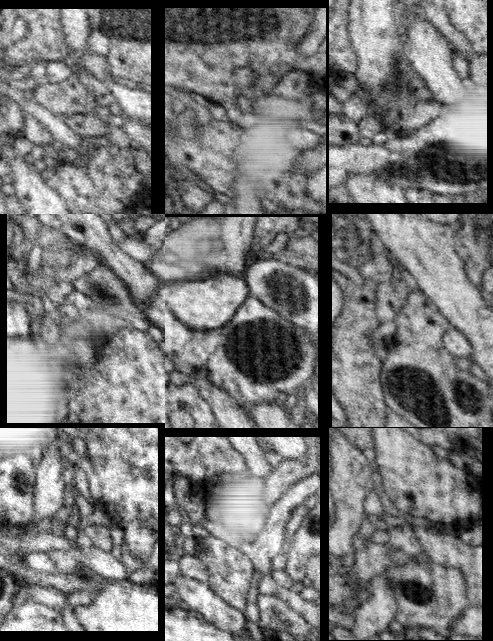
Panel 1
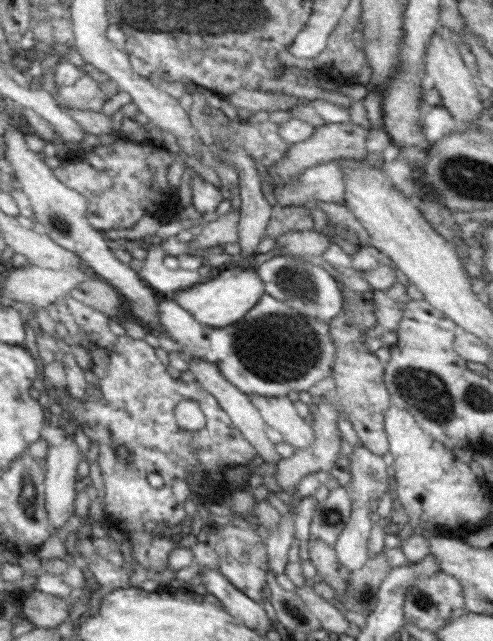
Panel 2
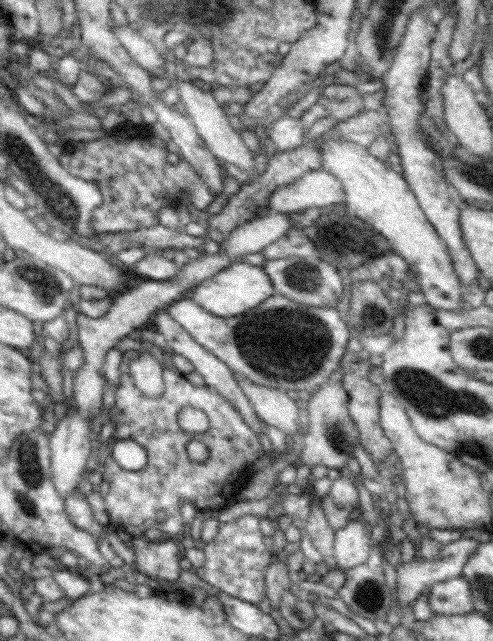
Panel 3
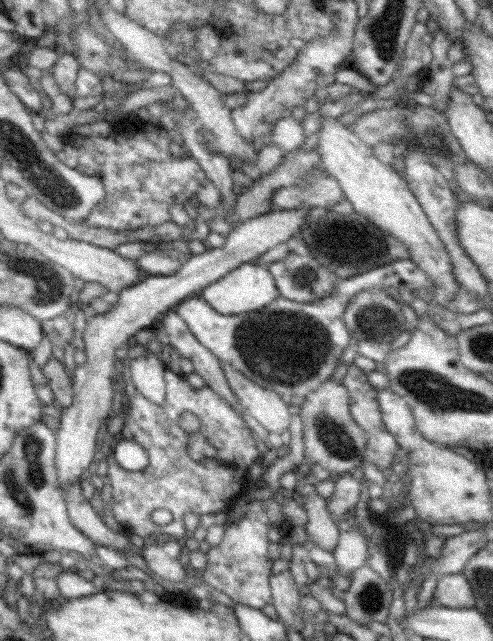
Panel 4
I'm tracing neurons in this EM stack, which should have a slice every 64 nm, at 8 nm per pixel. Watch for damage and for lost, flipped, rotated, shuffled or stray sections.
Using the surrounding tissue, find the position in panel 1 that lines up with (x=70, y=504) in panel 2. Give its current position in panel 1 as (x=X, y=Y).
(x=63, y=488)

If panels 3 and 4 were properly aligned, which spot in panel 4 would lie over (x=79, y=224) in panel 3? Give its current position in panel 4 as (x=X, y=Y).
(x=80, y=218)

